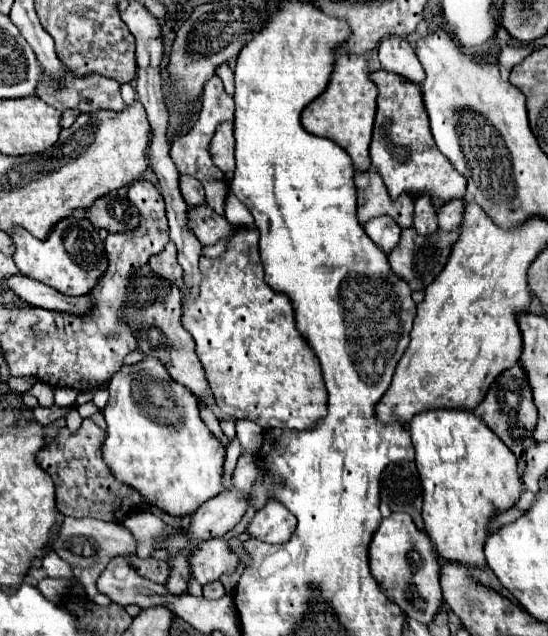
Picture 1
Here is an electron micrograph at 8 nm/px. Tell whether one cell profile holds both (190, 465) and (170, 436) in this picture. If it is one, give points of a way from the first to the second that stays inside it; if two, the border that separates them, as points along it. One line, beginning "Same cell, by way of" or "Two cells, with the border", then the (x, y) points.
Same cell, by way of (191, 462)

